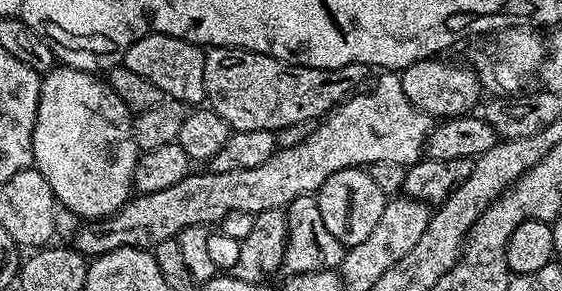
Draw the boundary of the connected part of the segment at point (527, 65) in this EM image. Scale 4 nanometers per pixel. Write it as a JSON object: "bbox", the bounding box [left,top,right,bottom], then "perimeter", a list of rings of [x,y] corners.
{"bbox":[467,26,546,98],"perimeter":[[[527,26],[519,28],[497,28],[494,32],[483,33],[471,41],[472,44],[468,48],[467,63],[470,65],[473,72],[480,78],[481,89],[485,93],[491,94],[496,98],[505,96],[515,96],[523,94],[533,87],[534,73],[537,71],[538,65],[546,55],[546,44],[542,39],[541,33]]]}

